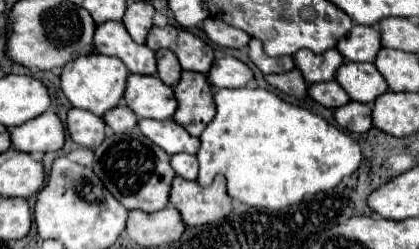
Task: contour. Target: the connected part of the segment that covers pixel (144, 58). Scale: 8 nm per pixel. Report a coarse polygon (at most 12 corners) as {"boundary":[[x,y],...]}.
{"boundary":[[107,20],[95,50],[117,56],[130,74],[155,75],[155,52],[133,42],[125,26]]}

